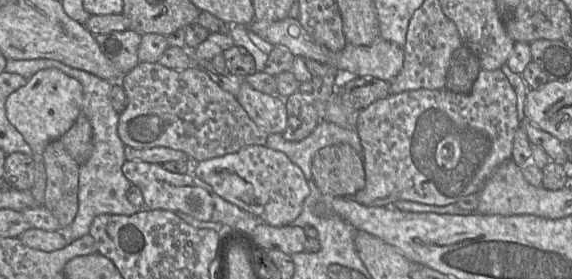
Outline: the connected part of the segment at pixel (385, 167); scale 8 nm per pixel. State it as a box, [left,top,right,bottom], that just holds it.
[344,69,519,207]

